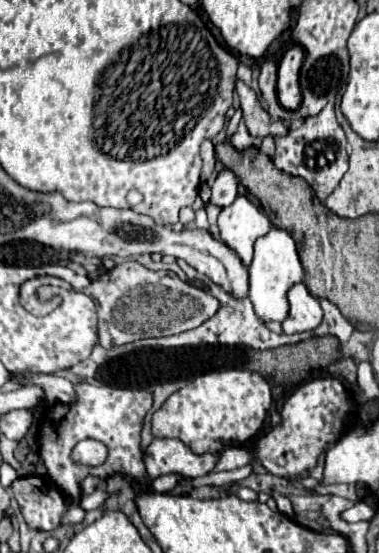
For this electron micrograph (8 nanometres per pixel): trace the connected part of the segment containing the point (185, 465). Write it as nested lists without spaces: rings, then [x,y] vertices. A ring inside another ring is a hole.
[[[153,439],[153,443],[143,453],[143,463],[149,479],[157,479],[161,475],[183,475],[183,477],[201,477],[207,475],[219,455],[195,455],[177,439]]]

